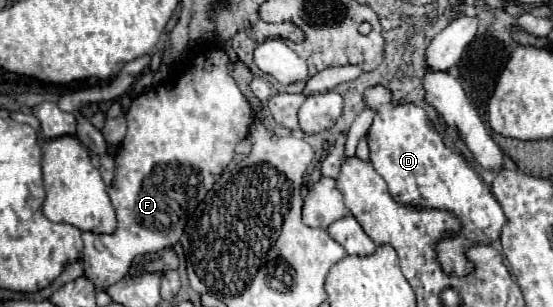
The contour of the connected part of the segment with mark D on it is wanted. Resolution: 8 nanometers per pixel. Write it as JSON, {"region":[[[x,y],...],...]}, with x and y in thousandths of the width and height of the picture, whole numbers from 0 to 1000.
{"region":[[[689,277],[660,296],[660,336],[682,362],[682,381],[667,420],[667,518],[675,524],[682,564],[700,590],[711,648],[732,668],[819,687],[834,713],[834,759],[819,779],[794,785],[790,831],[805,889],[830,902],[844,896],[852,883],[852,857],[841,837],[841,811],[855,792],[888,792],[906,765],[906,739],[917,720],[910,681],[895,655],[888,616],[877,609],[870,583],[841,537],[837,511],[823,498],[823,485],[805,479],[797,440],[772,401],[761,349],[747,336],[711,342],[707,303]]]}

